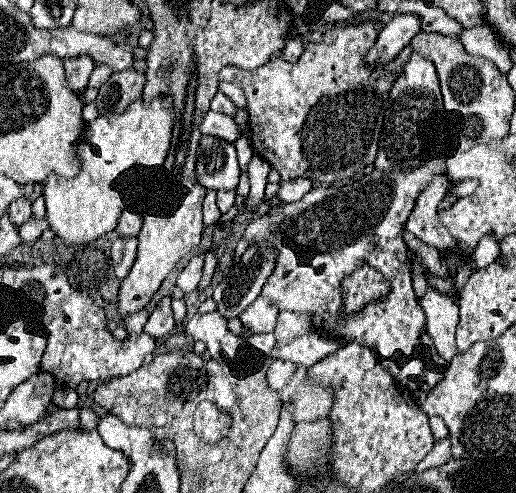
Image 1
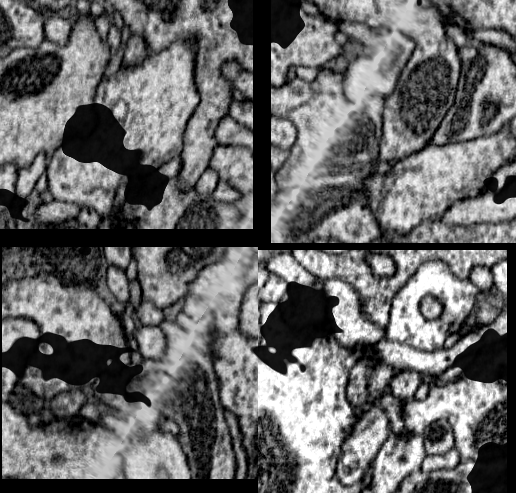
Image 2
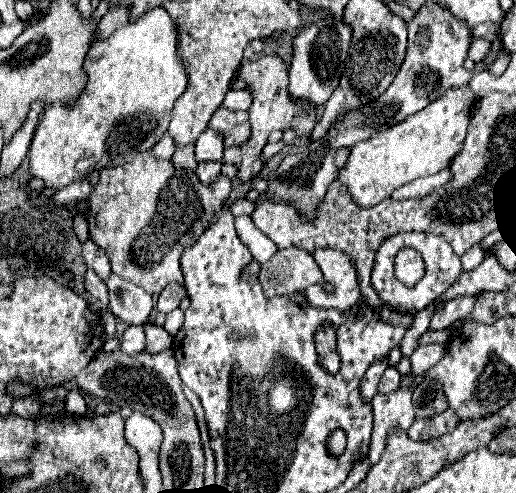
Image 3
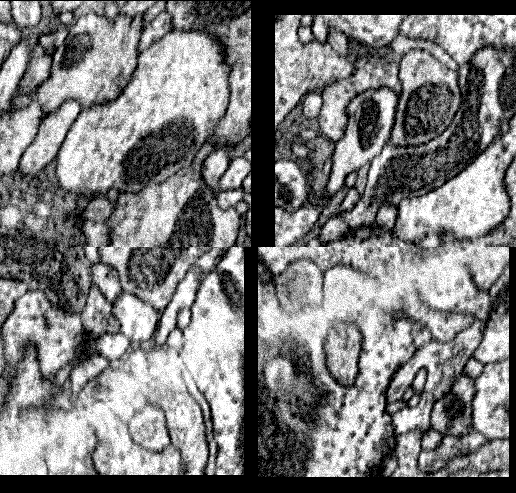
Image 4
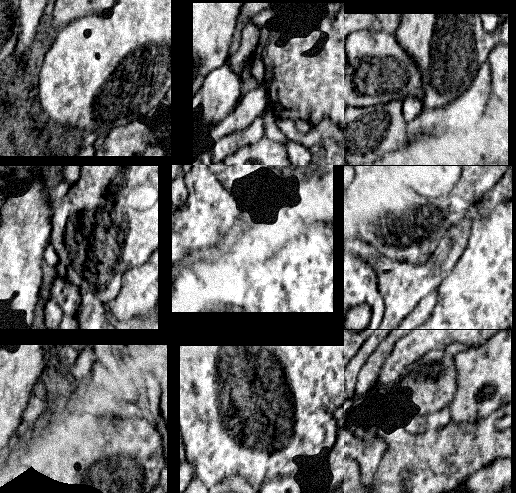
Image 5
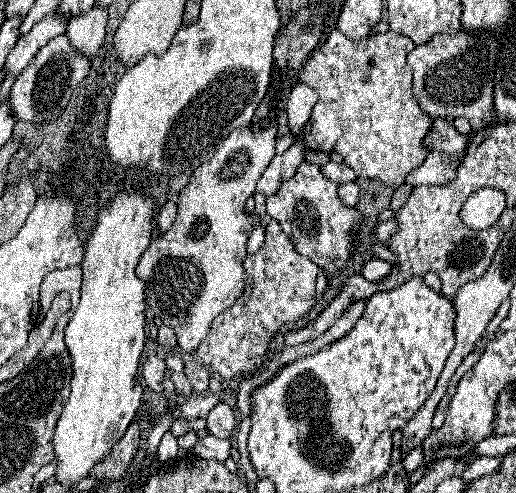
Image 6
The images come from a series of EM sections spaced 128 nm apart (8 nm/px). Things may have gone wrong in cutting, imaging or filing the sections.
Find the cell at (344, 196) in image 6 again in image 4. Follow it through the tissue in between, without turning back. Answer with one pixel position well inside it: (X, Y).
(371, 115)

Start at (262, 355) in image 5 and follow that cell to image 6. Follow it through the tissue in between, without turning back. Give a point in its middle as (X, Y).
(326, 423)

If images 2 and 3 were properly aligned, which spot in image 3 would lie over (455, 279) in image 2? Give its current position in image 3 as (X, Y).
(432, 244)

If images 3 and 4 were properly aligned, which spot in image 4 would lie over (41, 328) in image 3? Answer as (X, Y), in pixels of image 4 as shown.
(42, 330)

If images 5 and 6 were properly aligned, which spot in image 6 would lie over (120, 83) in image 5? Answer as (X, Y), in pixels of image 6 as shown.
(177, 139)

